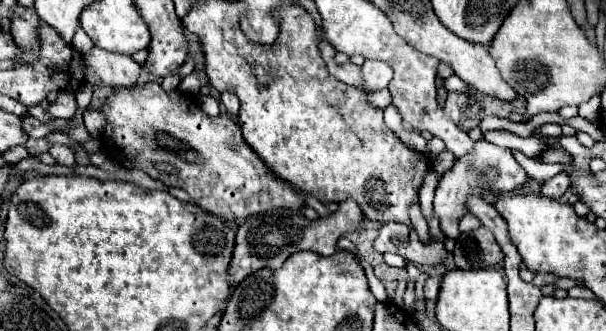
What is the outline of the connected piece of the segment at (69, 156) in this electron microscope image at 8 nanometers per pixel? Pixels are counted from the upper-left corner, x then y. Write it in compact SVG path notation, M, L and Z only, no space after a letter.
M53 144L49 148L49 154L57 160L57 164L75 166L75 152L69 146L65 146L65 144Z

